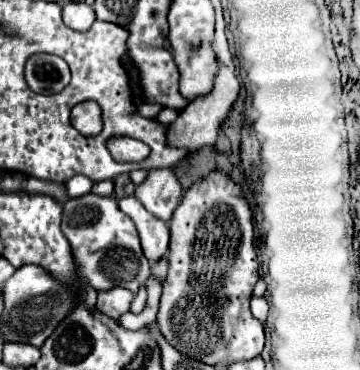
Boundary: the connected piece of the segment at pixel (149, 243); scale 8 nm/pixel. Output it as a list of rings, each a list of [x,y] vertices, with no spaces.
[[[133,195],[119,199],[119,209],[123,213],[127,213],[133,219],[133,223],[137,225],[145,257],[149,261],[159,261],[161,257],[165,257],[167,247],[169,247],[167,223],[159,221],[149,211],[145,211],[145,207]]]

